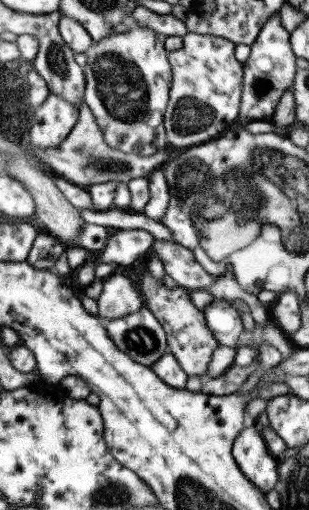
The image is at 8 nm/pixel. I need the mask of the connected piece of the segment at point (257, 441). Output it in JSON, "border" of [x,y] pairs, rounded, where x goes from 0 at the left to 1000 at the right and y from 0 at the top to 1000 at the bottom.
{"border":[[[816,833],[790,837],[754,863],[748,888],[773,924],[854,969],[900,941],[896,902],[858,875],[838,841]]]}

